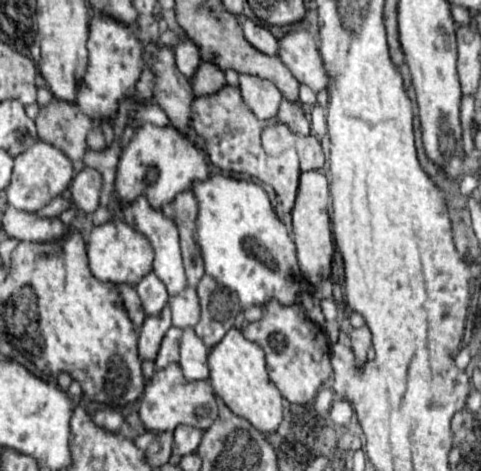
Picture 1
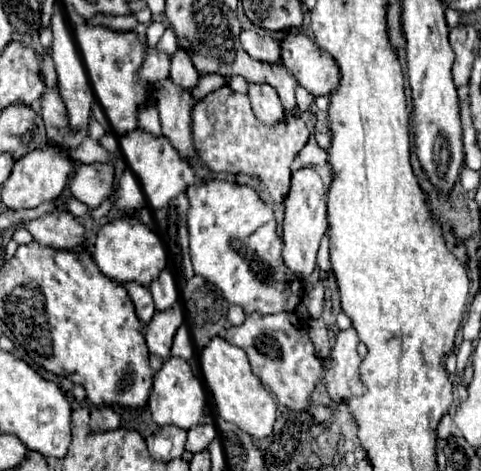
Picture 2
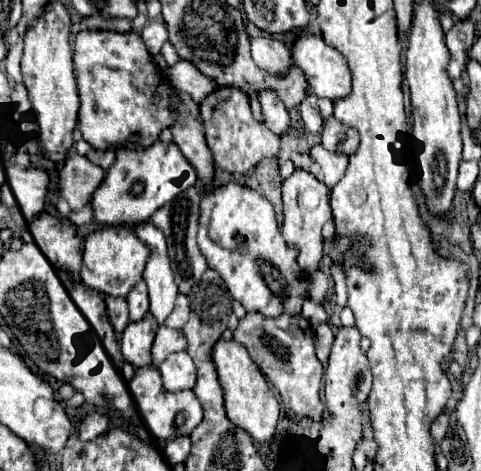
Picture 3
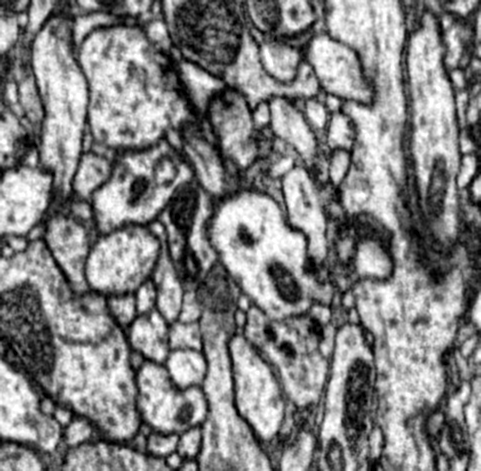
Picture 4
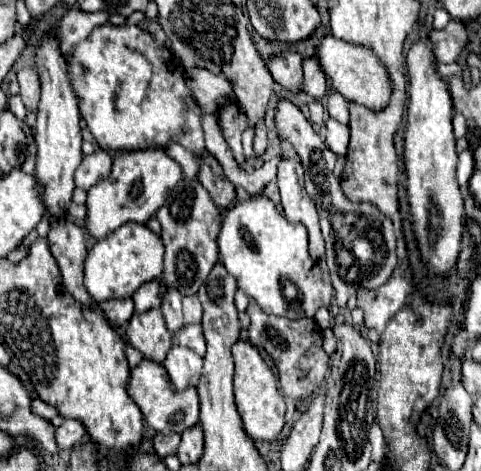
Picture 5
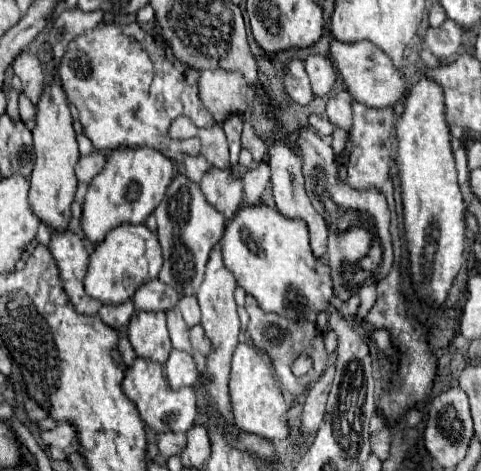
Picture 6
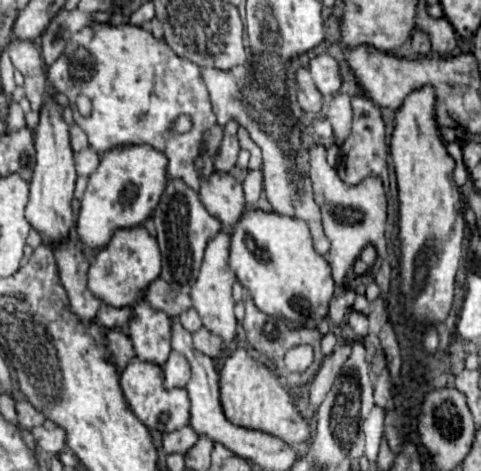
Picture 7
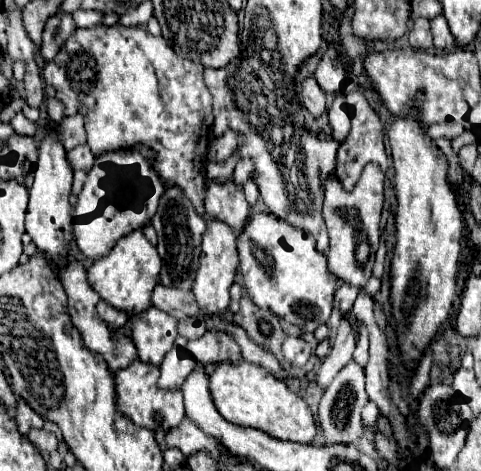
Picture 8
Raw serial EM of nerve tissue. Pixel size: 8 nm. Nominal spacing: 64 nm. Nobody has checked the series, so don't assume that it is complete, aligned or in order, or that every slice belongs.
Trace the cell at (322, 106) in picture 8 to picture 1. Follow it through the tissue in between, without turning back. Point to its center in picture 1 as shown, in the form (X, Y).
(261, 39)

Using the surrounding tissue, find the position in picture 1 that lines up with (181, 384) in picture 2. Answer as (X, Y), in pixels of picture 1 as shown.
(168, 388)

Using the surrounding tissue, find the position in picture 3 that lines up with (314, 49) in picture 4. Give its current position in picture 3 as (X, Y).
(312, 50)

